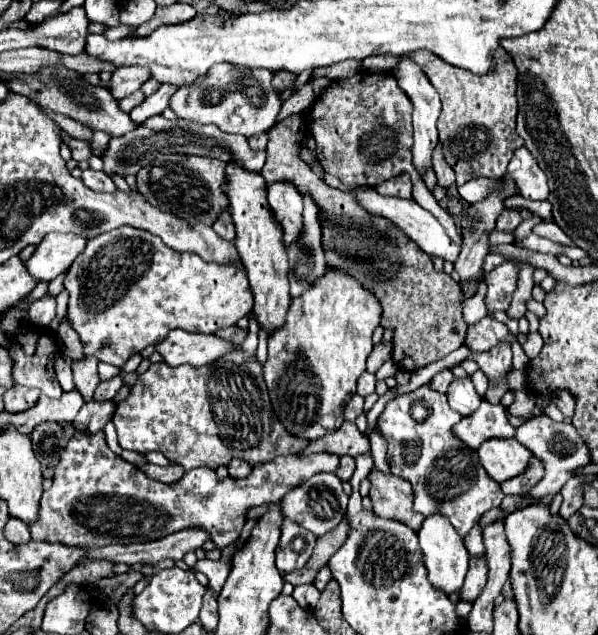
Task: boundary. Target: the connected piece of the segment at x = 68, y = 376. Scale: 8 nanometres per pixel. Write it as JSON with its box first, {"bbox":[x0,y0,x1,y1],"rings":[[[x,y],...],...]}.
{"bbox":[55,355,75,392],"rings":[[[59,355],[59,358],[55,361],[55,373],[57,380],[61,384],[64,392],[68,392],[75,387],[71,362],[72,360],[65,355]]]}

